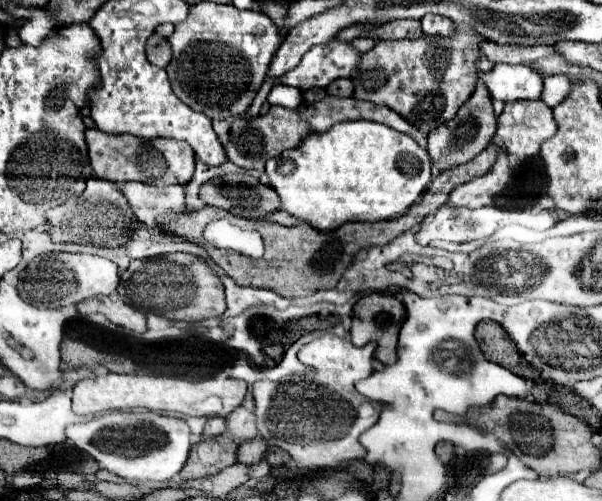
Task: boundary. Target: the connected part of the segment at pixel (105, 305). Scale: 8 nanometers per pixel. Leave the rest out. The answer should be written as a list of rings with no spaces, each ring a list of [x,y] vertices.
[[[115,292],[107,298],[89,298],[87,302],[77,304],[79,314],[91,314],[91,312],[99,312],[105,314],[113,324],[129,328],[133,332],[145,332],[147,324],[145,324],[145,314],[127,306],[121,296]]]

